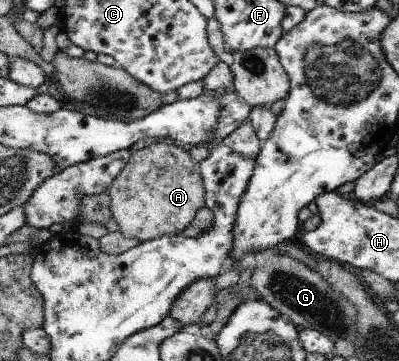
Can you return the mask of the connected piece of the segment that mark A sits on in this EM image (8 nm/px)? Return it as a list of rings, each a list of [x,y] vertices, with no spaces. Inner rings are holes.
[[[149,141],[141,149],[130,151],[130,156],[122,170],[112,179],[107,188],[109,211],[113,228],[124,238],[148,241],[161,236],[180,235],[192,219],[198,208],[204,207],[204,189],[198,163],[188,153],[188,148],[181,144]]]

